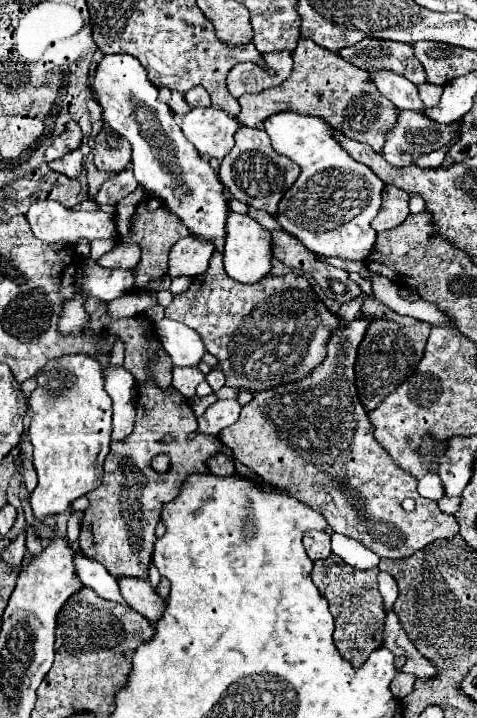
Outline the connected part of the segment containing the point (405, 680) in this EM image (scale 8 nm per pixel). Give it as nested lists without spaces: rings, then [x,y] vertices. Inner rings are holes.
[[[399,672],[395,676],[395,680],[391,682],[391,692],[395,694],[397,700],[403,700],[407,694],[411,694],[413,684],[415,684],[415,676],[409,676],[405,672]]]

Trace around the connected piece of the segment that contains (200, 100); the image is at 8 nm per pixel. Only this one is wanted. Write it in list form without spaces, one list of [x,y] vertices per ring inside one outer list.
[[[195,86],[191,88],[187,94],[185,94],[185,100],[195,108],[195,106],[211,106],[211,100],[209,100],[209,94],[203,86]]]

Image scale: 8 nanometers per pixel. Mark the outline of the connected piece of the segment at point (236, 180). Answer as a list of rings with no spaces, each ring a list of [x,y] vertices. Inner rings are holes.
[[[239,128],[235,136],[235,146],[223,158],[219,168],[221,184],[229,190],[233,198],[257,210],[265,210],[273,216],[277,212],[281,196],[287,192],[289,186],[293,186],[297,176],[299,176],[299,166],[273,150],[267,132],[261,128]]]

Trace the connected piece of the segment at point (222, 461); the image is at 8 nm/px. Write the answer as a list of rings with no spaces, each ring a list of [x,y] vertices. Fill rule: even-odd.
[[[213,454],[211,456],[211,460],[207,460],[207,468],[209,468],[209,472],[213,472],[213,474],[221,474],[221,476],[227,476],[227,474],[231,474],[233,472],[233,462],[225,456],[225,454]]]

